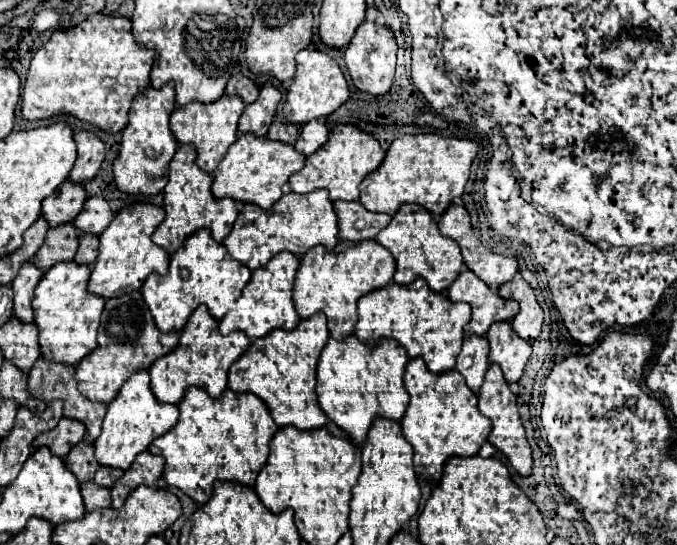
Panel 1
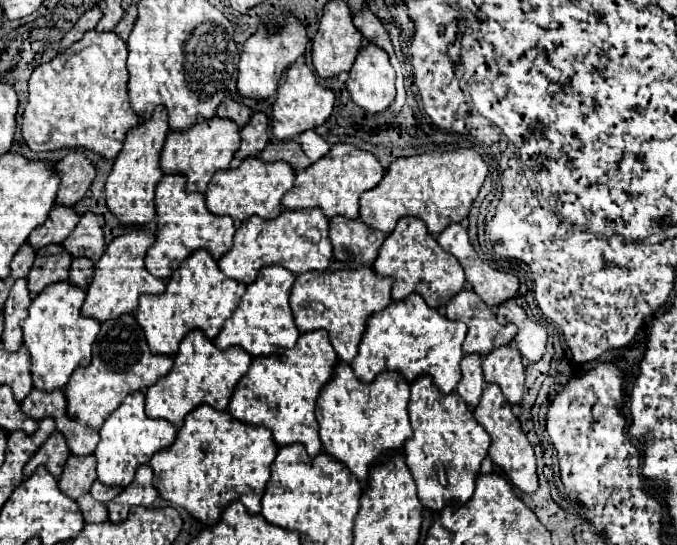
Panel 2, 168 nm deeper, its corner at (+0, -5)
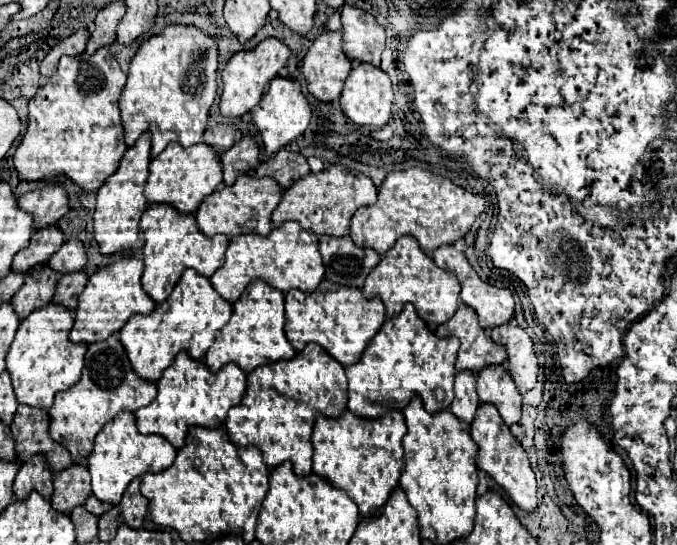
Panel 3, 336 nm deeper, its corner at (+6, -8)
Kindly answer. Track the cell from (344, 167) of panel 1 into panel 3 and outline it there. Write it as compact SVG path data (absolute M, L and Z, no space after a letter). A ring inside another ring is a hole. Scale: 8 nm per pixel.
M326 168L318 174L308 174L296 180L290 188L284 190L280 204L272 212L274 226L280 226L286 220L296 220L304 230L314 234L330 234L330 236L346 236L350 232L352 214L376 202L378 188L374 182L362 172L348 172L338 168Z

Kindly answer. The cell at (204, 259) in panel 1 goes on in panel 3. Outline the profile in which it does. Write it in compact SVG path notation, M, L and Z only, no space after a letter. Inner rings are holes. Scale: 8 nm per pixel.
M188 268L180 276L172 294L164 302L156 304L150 314L134 314L128 318L126 326L120 330L120 340L136 374L156 382L180 350L188 350L192 358L204 358L216 332L230 320L230 316L232 304L218 296L206 276L198 276Z

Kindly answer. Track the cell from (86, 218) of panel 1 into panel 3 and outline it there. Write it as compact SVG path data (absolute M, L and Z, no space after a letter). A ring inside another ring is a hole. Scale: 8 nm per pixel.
M68 240L62 244L62 248L50 256L48 266L56 272L76 272L82 270L88 262L86 248L80 240Z

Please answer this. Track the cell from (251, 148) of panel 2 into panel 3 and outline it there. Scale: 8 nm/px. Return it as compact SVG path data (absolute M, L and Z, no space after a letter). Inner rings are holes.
M242 136L232 148L228 148L220 158L224 164L224 182L232 184L240 174L256 168L260 148L254 136Z

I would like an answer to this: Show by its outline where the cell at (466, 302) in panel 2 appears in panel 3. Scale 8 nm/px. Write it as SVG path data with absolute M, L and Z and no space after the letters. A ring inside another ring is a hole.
M460 304L456 314L436 328L440 338L454 334L460 340L460 350L456 358L458 370L480 372L484 364L500 364L506 360L506 348L496 344L476 320L476 312L466 304Z

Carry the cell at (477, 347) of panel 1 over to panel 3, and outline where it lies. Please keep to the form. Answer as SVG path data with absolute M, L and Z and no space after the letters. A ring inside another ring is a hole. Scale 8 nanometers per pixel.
M460 370L454 382L454 402L450 404L452 414L456 414L460 420L470 424L478 404L480 400L476 394L476 374L468 370Z

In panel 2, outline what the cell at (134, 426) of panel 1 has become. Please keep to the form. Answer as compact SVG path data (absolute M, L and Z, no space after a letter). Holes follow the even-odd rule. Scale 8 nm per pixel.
M136 391L122 401L122 405L104 421L98 433L100 443L94 451L98 459L98 481L110 487L126 487L134 479L136 469L150 461L152 453L168 449L174 443L178 429L170 421L150 419L144 413L144 393Z

